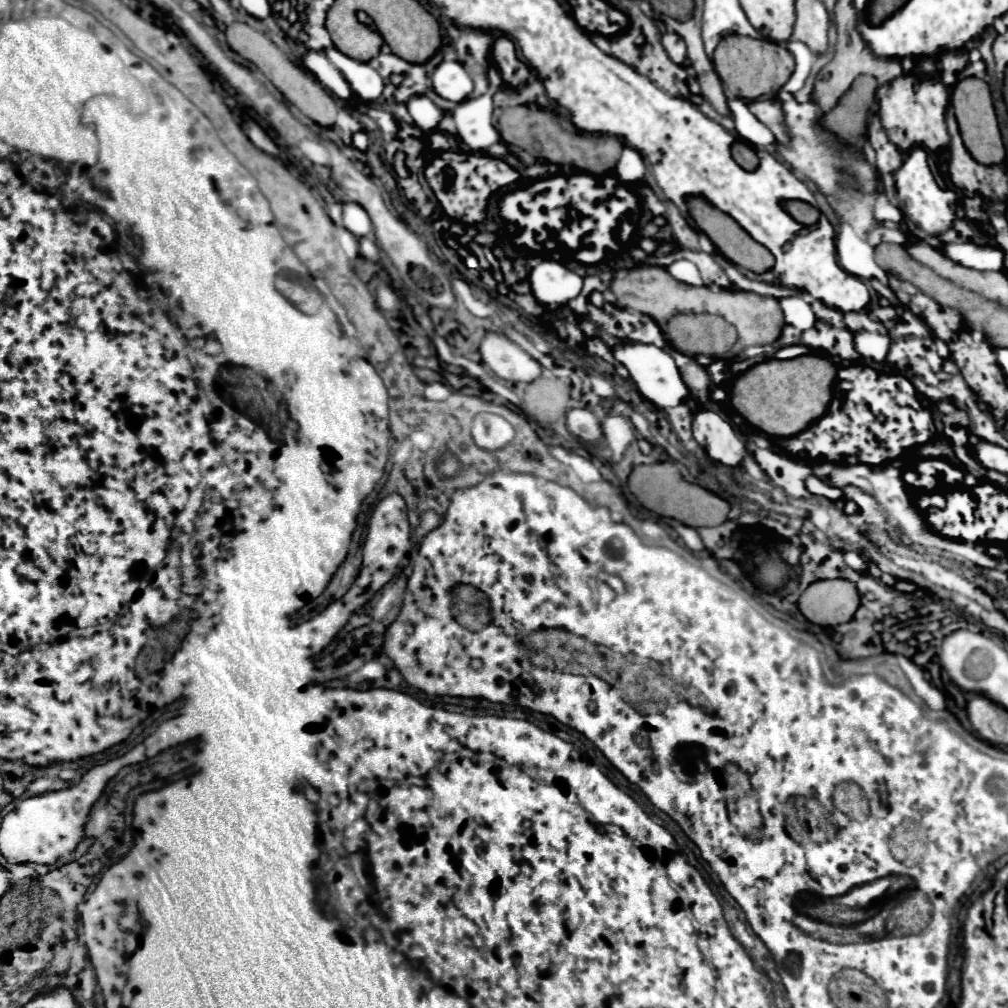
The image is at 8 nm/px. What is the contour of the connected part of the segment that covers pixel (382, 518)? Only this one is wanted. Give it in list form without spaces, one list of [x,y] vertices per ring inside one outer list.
[[[399,494],[385,496],[373,510],[369,518],[369,532],[363,544],[363,570],[351,586],[351,598],[371,598],[381,586],[385,586],[393,574],[401,558],[411,550],[411,526],[407,519],[407,506]]]

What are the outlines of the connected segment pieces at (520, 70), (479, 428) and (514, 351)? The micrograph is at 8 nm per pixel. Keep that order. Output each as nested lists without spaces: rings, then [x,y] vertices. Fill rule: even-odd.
[[[499,36],[493,44],[491,56],[507,86],[523,86],[523,82],[527,82],[531,68],[525,60],[521,60],[517,56],[517,50],[515,50],[515,44],[511,38]]]
[[[481,412],[473,420],[471,434],[479,448],[499,450],[513,440],[515,430],[503,416],[491,414],[491,412]]]
[[[485,332],[479,352],[483,362],[503,380],[533,382],[543,372],[543,366],[535,358],[501,332]]]

